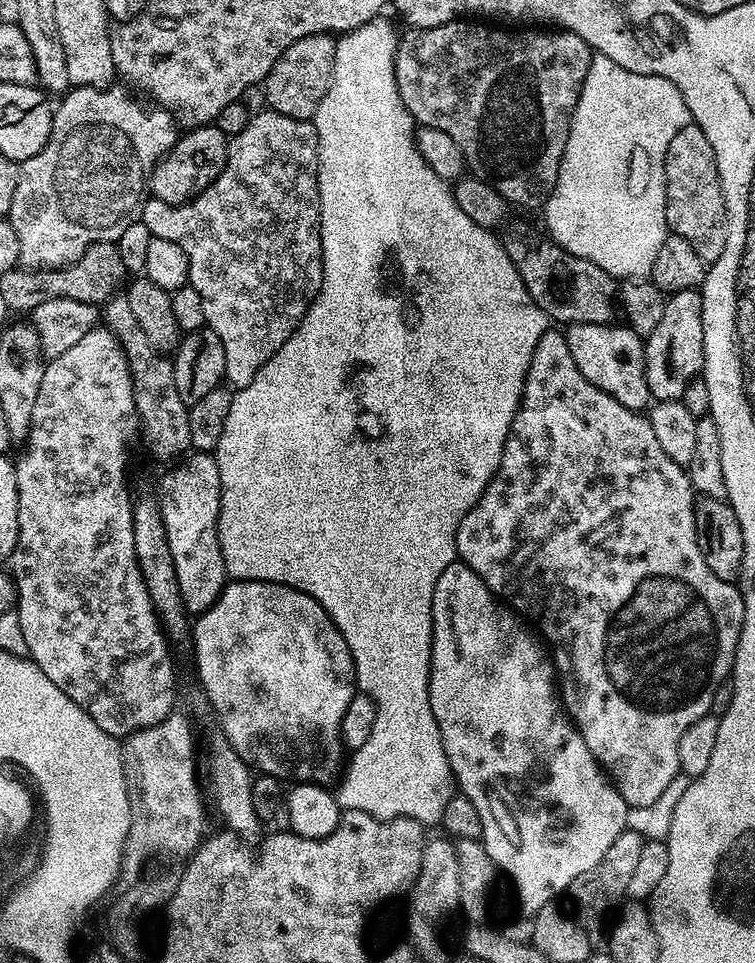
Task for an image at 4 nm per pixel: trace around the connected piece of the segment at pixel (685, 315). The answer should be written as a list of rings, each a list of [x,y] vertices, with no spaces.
[[[697,289],[678,290],[667,297],[662,319],[644,340],[644,369],[648,394],[653,401],[681,399],[690,381],[703,373],[702,298]]]

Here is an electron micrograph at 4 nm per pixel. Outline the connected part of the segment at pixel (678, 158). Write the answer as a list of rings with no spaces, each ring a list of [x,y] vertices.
[[[689,123],[670,142],[670,150],[666,150],[664,163],[664,177],[666,178],[666,222],[671,235],[686,238],[690,246],[704,260],[705,265],[711,266],[722,258],[722,250],[726,250],[726,234],[728,233],[728,211],[722,194],[722,182],[718,174],[718,166],[714,158],[714,146],[710,146],[706,134],[696,124]]]

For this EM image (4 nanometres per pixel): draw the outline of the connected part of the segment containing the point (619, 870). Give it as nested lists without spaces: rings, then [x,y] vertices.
[[[625,830],[614,838],[614,846],[602,854],[602,862],[594,866],[594,870],[586,870],[586,874],[578,874],[570,889],[570,897],[576,903],[574,915],[585,928],[595,930],[609,923],[610,917],[625,903],[632,887],[634,869],[638,866],[638,857],[642,855],[645,839],[639,834]]]

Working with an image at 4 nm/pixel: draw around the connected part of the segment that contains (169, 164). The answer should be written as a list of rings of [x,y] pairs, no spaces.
[[[197,126],[185,131],[171,150],[152,167],[152,175],[148,177],[151,195],[167,204],[185,204],[193,200],[214,182],[214,178],[218,178],[218,174],[222,174],[228,161],[228,142],[229,137],[214,126]]]

